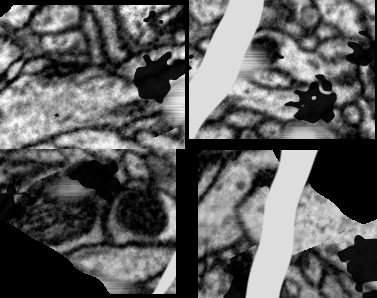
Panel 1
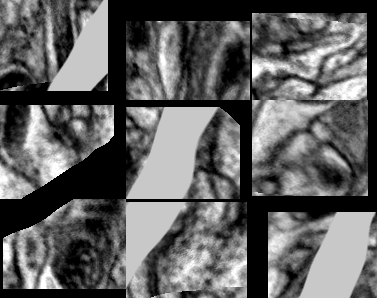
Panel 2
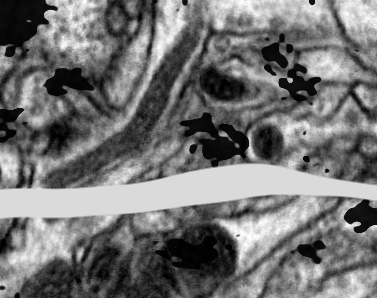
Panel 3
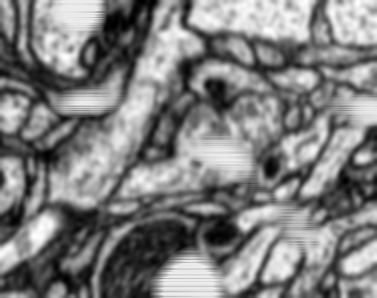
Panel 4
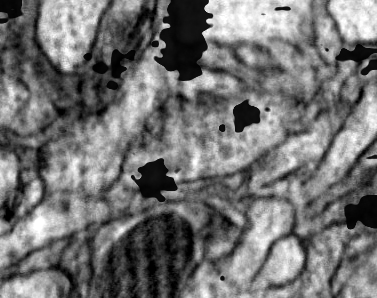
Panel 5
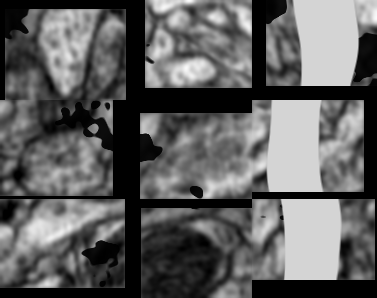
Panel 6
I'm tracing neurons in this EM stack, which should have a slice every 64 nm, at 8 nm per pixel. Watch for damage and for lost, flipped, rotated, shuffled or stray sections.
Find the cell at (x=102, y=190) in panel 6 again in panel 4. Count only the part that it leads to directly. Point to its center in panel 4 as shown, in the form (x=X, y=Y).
(x=123, y=208)

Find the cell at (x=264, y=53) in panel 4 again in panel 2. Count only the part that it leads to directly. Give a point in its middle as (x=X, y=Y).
(x=292, y=260)

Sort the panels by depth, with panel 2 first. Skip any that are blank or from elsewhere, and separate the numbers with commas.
2, 3, 1, 4, 5, 6

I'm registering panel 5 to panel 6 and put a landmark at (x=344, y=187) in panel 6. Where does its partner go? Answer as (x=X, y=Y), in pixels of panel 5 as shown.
(x=317, y=180)

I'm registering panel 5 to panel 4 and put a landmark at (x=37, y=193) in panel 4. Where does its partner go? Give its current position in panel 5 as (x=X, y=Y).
(x=30, y=190)

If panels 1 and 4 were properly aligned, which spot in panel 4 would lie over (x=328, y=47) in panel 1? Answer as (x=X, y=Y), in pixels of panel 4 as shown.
(x=320, y=115)

